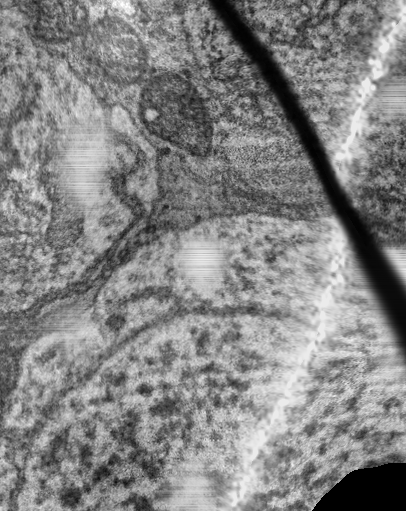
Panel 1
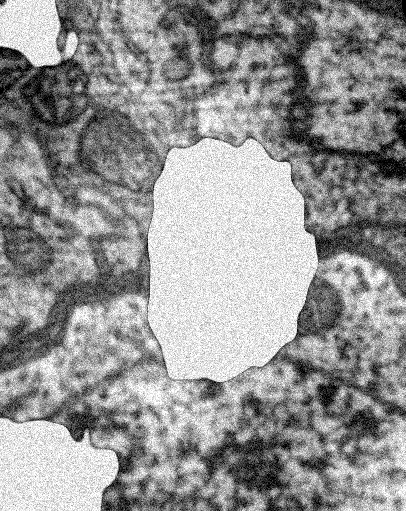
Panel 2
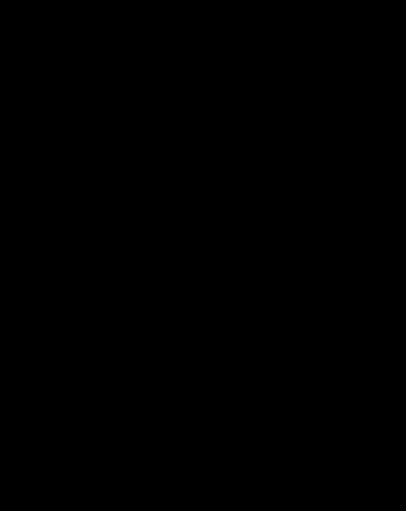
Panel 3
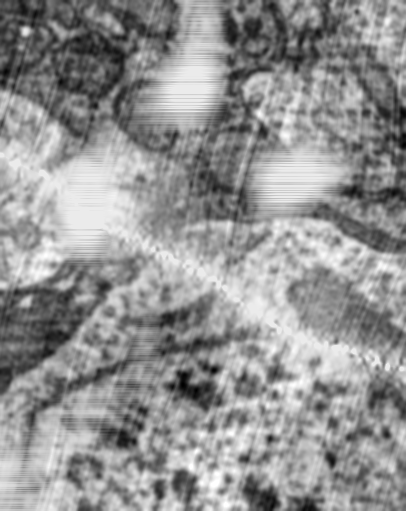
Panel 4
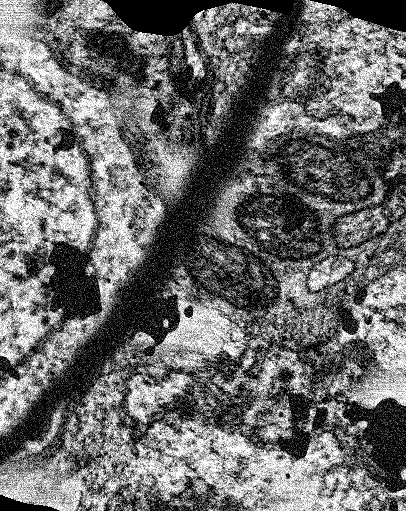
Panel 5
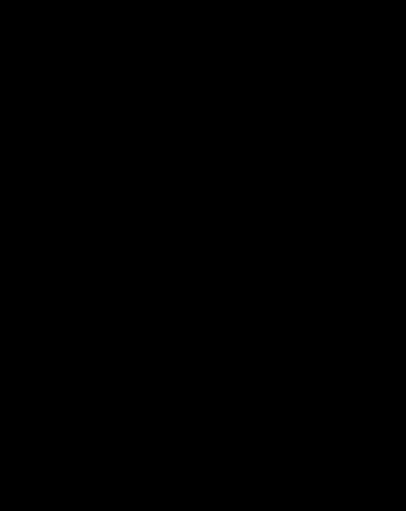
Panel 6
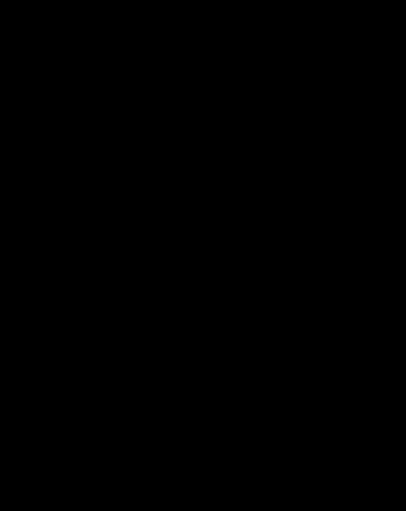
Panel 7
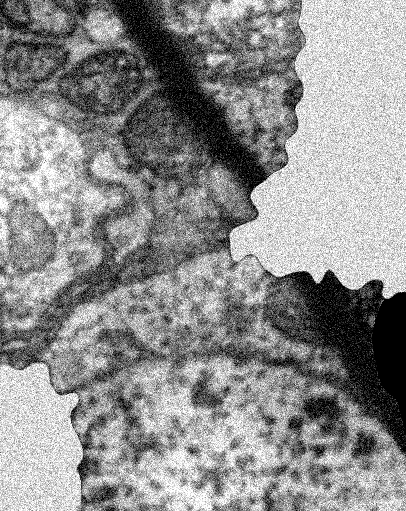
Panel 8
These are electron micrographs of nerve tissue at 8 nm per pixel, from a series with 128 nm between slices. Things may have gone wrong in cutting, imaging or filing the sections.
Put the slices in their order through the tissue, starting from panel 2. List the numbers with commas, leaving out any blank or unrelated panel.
2, 8, 1, 4, 5

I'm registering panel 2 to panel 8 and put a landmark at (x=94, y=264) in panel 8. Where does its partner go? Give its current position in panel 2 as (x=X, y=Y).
(x=87, y=270)

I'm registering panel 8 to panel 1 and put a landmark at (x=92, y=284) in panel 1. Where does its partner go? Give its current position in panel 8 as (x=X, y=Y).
(x=58, y=325)

